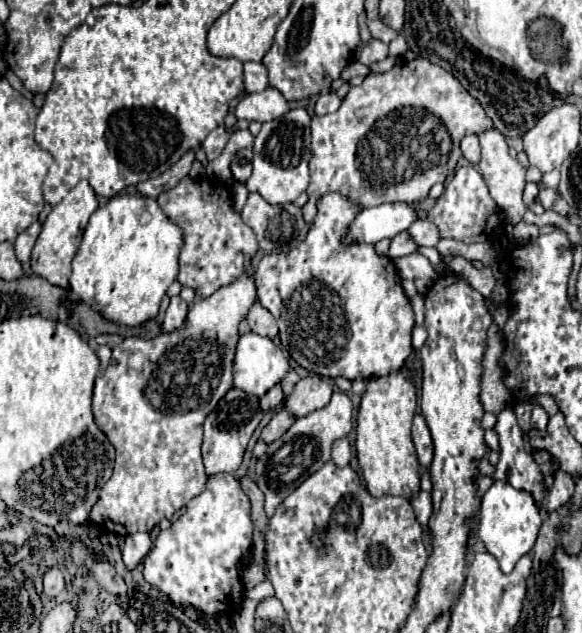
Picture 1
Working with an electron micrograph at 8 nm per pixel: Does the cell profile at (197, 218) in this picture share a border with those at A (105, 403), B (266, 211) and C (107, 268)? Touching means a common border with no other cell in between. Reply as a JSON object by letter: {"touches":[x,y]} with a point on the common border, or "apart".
{"A":{"touches":[222,287]},"B":{"touches":[251,230]},"C":{"touches":[181,230]}}

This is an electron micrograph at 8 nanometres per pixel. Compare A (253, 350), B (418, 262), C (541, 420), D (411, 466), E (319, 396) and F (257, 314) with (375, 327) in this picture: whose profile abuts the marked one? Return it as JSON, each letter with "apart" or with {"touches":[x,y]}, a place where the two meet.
{"A":{"touches":[283,349]},"B":{"touches":[397,270]},"C":"apart","D":{"touches":[386,374]},"E":{"touches":[320,375]},"F":{"touches":[271,314]}}

